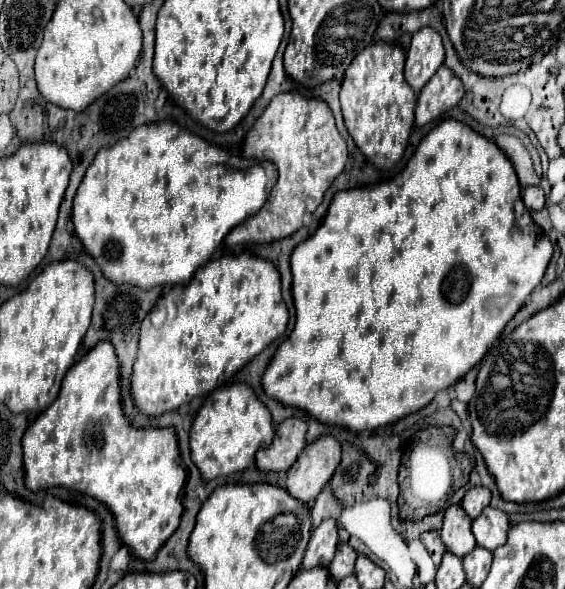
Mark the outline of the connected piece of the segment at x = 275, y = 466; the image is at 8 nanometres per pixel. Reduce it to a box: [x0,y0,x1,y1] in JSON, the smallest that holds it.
[256,417,308,473]

